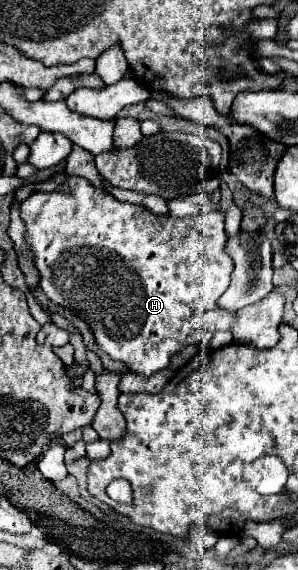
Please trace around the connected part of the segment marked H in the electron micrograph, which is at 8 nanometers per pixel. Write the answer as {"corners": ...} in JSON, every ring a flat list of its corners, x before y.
{"corners":[[68,175,66,181,56,187,54,191,44,191,44,193,34,193,28,199,22,201,20,205,20,219,26,225,26,245,32,253,32,265,40,275,38,281,38,289,56,305,56,307,64,307,68,311,72,311,74,315,80,315,82,321,88,323,90,331,96,333,96,345,100,351,104,351,108,357,122,361,124,365,128,365,134,373,150,377,152,373,166,369,170,365,170,357,180,353,182,347,186,345,202,345,208,343,208,339,212,337,214,331,232,331,234,321,236,321,236,313,218,307,218,299,220,295,226,291,230,275,232,275,232,259,226,253,226,235,224,235,224,215,220,211,192,219,192,221,184,221,184,219,176,219,172,215,158,215,152,213,146,205,134,205,134,203,122,203,118,201,114,195,96,189,88,179,84,177,74,177]]}

